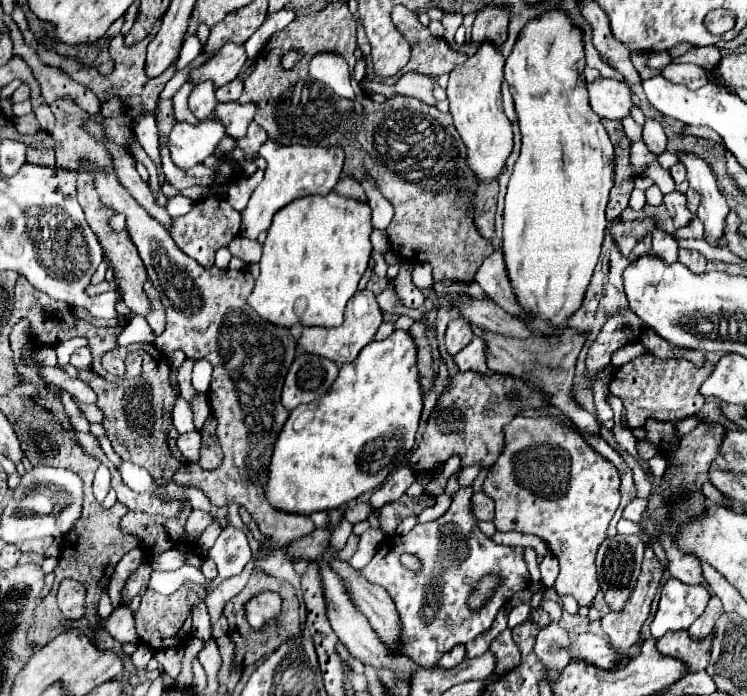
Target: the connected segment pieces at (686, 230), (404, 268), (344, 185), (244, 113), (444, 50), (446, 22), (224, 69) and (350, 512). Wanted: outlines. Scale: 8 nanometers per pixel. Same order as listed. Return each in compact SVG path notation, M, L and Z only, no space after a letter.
M693 217L685 227L675 229L675 237L693 237L693 239L703 239L703 223L699 217Z
M401 263L401 271L399 271L399 275L395 277L395 287L397 287L397 297L399 297L399 301L401 301L403 305L413 307L413 309L419 309L419 307L423 305L423 301L425 301L423 291L413 285L409 265Z
M347 175L345 179L341 177L341 179L337 181L335 191L341 193L341 195L345 195L345 197L353 197L353 199L359 199L359 201L367 201L367 197L365 197L361 185L359 185L353 177L349 177L349 175Z
M229 101L229 103L217 103L215 107L215 117L221 119L221 123L225 123L227 135L231 135L233 139L241 139L247 133L249 123L253 121L257 111L255 103L237 103L237 101Z
M399 5L393 9L393 23L405 35L411 45L411 61L398 74L388 77L383 83L392 85L407 71L417 71L429 77L438 77L443 73L451 73L451 69L459 63L467 61L467 53L459 53L449 47L447 41L435 39L425 25L419 23L417 15L407 7Z
M443 13L443 19L441 19L441 23L443 23L443 27L445 27L445 39L455 47L457 43L453 41L453 35L455 35L455 31L457 31L457 27L461 25L461 21L463 21L463 15L461 13Z
M225 43L213 59L209 59L205 65L193 69L189 79L193 79L195 83L211 79L215 83L215 87L221 87L237 77L239 69L243 67L245 61L247 61L247 53L245 53L243 45Z
M359 502L354 507L348 507L344 510L343 518L352 524L367 520L368 513L373 512L373 508L367 502Z

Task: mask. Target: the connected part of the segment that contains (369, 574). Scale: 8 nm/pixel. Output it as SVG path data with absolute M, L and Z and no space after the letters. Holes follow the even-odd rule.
M461 467L447 479L445 485L445 493L453 497L447 513L431 523L417 523L407 535L387 537L369 565L359 571L369 583L379 583L395 601L403 625L403 653L423 667L437 665L441 655L453 645L469 643L479 633L487 631L497 611L509 603L517 591L531 585L521 549L499 545L477 527L471 503L475 491L473 485L459 485L459 471ZM403 553L415 553L421 559L423 567L419 575L413 575L399 563ZM487 575L499 577L499 585L493 589L493 597L489 597L483 607L471 609L469 597Z

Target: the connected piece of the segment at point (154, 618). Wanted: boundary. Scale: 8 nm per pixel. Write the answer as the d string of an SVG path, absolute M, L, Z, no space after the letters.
M152 589L145 590L141 595L141 605L135 611L135 629L139 641L147 643L153 649L167 649L167 647L179 647L185 645L191 637L191 607L185 601L185 591L179 589L173 595L161 595Z

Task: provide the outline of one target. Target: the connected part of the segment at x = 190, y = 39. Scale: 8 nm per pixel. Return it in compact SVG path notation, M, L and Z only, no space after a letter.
M185 35L183 45L181 45L181 51L179 51L179 59L177 59L177 69L181 69L187 63L191 63L201 51L203 51L203 45L197 39L197 35Z

